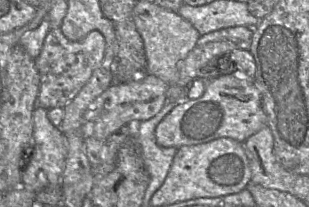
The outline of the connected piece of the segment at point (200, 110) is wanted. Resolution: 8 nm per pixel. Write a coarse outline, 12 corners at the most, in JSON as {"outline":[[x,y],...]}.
{"outline":[[205,79],[156,127],[161,147],[244,143],[267,126],[254,82]]}

